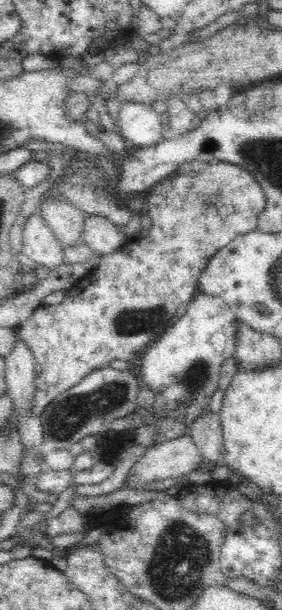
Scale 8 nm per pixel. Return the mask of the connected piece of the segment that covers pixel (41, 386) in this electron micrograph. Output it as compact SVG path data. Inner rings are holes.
M215 161L206 165L202 171L192 171L183 175L177 173L161 179L155 186L153 186L146 194L146 209L144 213L151 217L151 226L142 237L129 240L127 245L120 247L118 251L110 253L110 255L100 256L98 263L93 267L85 278L77 281L65 295L64 301L57 305L40 305L33 314L23 323L17 327L17 337L21 339L33 353L35 363L38 363L42 367L40 375L36 375L36 393L34 393L34 401L32 401L32 414L39 416L41 411L50 403L59 393L74 387L83 377L86 377L92 370L97 370L103 366L108 366L114 359L120 359L120 361L131 362L134 359L135 349L146 347L149 342L154 341L154 338L158 337L171 321L175 320L180 314L182 307L187 305L199 290L198 279L202 269L206 267L206 263L210 261L210 257L220 251L222 247L226 247L228 243L232 242L238 234L244 235L249 231L254 231L258 227L258 215L260 211L264 211L266 207L265 193L262 186L258 183L248 171L245 171L239 165L234 163L227 163L226 161Z

